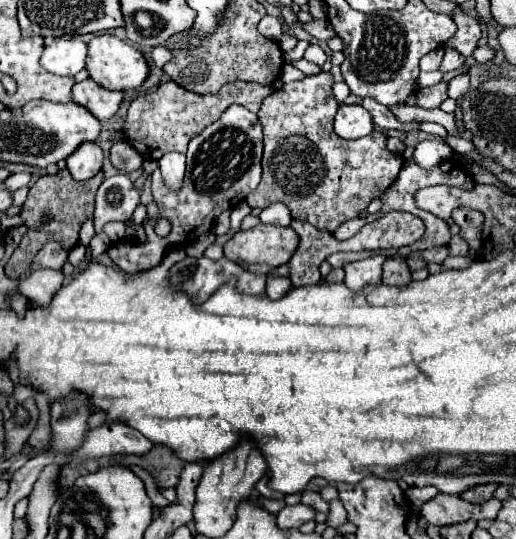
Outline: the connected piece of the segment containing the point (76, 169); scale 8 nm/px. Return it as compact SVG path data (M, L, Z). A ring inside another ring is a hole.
M84 142L66 162L74 180L90 180L102 170L104 154L98 144Z

